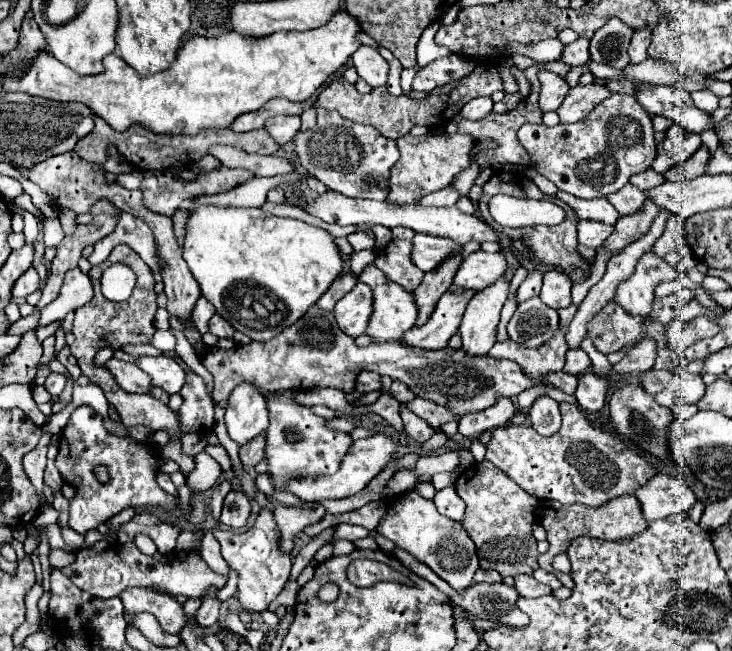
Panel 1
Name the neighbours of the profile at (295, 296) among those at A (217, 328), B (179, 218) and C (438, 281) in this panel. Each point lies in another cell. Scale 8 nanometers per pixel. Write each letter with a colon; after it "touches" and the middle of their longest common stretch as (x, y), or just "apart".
A: touches (226, 321)
B: touches (185, 229)
C: apart

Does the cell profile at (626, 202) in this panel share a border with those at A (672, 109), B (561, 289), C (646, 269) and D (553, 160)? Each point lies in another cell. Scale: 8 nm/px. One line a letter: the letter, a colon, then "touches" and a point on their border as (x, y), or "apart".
A: apart
B: apart
C: apart
D: touches (618, 190)

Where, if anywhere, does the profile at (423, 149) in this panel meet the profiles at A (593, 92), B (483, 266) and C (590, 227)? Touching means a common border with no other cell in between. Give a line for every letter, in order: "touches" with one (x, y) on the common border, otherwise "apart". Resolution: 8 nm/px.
A: apart
B: apart
C: apart

